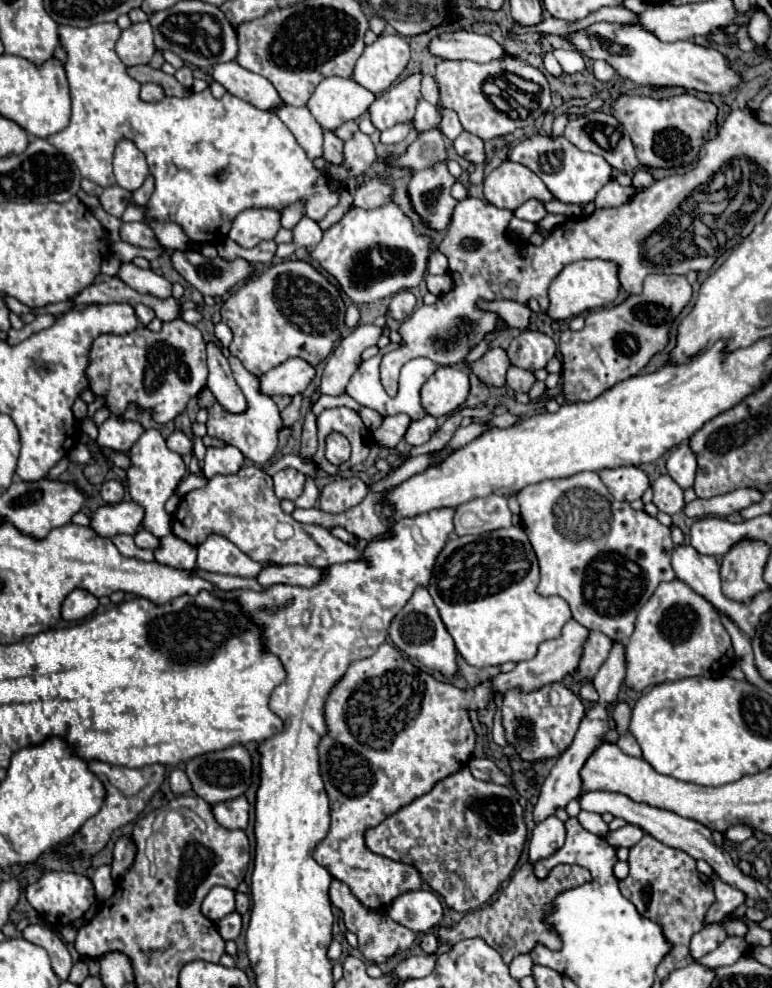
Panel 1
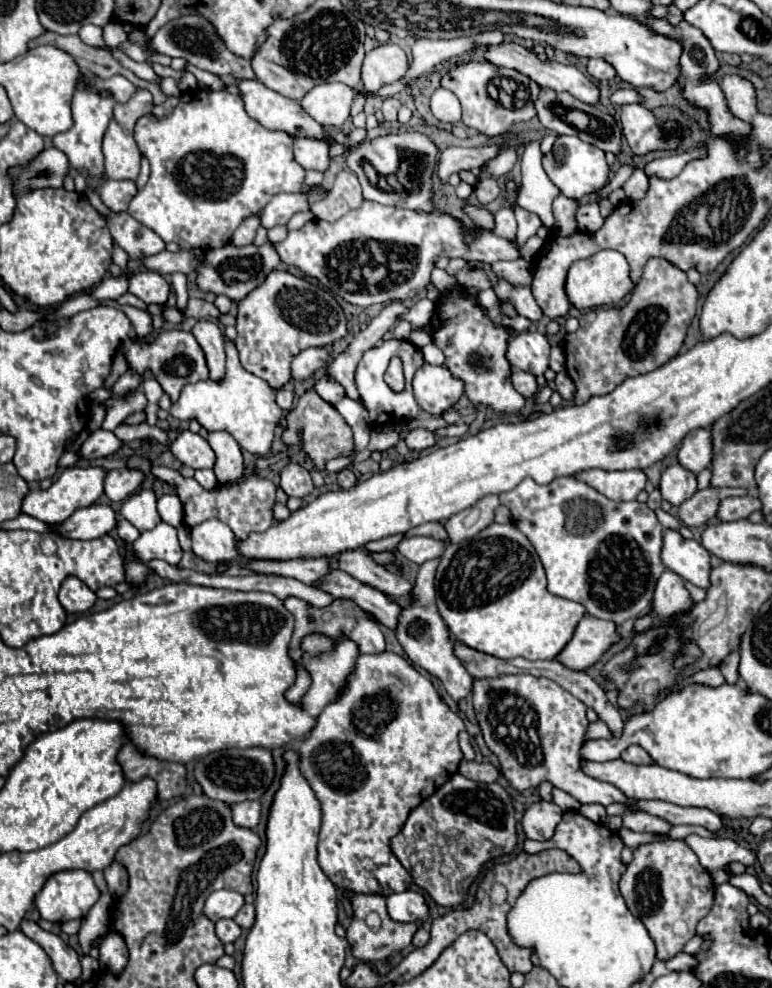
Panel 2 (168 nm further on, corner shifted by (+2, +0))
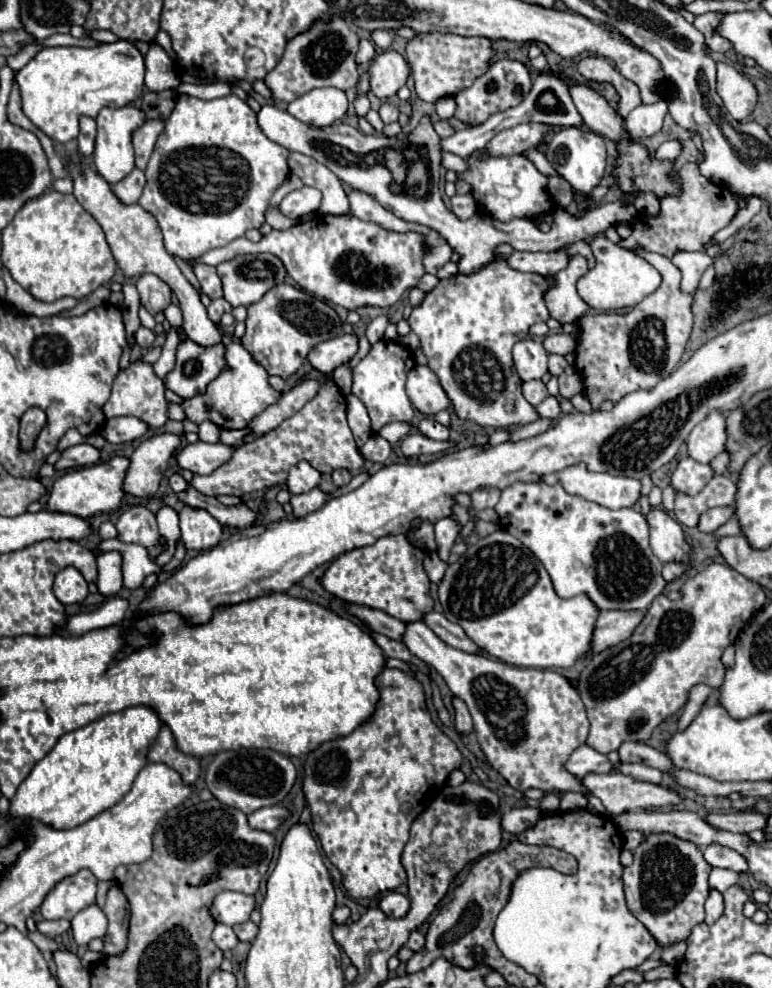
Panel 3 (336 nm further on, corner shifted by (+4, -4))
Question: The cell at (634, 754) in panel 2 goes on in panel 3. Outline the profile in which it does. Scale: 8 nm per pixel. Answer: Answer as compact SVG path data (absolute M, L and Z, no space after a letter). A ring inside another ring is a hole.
M620 763L620 773L630 775L640 781L650 781L650 783L662 783L662 771L656 771L654 767L648 767L644 763Z

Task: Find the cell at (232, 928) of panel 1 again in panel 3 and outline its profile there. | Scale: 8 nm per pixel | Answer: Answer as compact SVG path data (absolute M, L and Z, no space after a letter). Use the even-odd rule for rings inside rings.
M216 923L216 929L214 929L214 933L212 933L212 941L214 941L222 951L226 951L226 949L234 949L234 947L236 947L238 937L236 937L236 933L232 931L230 925Z

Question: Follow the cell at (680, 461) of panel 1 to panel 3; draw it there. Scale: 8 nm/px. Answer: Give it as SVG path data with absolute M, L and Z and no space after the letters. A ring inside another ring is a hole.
M712 411L704 421L700 421L686 445L688 445L688 455L692 459L696 459L698 463L710 463L716 455L720 455L724 451L724 441L726 441L726 431L724 431L724 423L726 415L720 411Z

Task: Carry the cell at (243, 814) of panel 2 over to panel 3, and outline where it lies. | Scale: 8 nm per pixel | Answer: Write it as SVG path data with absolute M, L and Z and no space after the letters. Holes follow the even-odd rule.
M272 805L272 807L262 807L260 811L254 811L248 815L248 825L252 829L260 829L260 831L268 831L272 833L282 819L288 815L288 811L280 805Z

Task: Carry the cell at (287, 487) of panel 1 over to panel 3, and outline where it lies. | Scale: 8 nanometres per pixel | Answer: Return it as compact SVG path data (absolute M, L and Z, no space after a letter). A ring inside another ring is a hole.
M300 461L298 465L294 465L286 479L286 487L288 487L290 495L308 493L318 483L320 483L320 473L314 467L310 467L306 461Z

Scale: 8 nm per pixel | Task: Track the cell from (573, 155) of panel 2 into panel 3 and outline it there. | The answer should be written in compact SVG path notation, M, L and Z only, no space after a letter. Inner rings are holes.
M566 127L554 133L554 137L548 143L546 149L546 159L554 167L554 171L564 177L576 193L588 195L604 177L606 169L606 145L604 139L588 129L576 129L576 127Z

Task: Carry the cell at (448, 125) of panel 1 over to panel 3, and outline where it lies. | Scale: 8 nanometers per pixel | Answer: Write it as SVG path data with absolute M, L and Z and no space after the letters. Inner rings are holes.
M442 97L436 101L436 113L440 119L450 119L454 115L454 109L456 109L456 103L452 97Z

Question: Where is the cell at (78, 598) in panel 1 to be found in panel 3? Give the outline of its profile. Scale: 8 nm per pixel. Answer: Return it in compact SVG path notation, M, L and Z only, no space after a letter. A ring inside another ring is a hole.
M74 567L62 569L54 581L54 595L64 605L82 603L88 597L88 585L86 585L82 573Z

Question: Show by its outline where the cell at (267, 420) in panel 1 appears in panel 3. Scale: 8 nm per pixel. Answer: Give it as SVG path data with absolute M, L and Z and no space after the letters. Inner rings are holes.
M228 343L224 351L224 371L206 387L202 395L196 395L192 399L182 401L182 409L186 413L186 419L194 423L212 421L220 429L236 429L236 427L248 427L248 423L264 411L264 407L270 407L280 399L280 393L274 391L268 383L268 373L264 367L252 361L250 353L240 343Z

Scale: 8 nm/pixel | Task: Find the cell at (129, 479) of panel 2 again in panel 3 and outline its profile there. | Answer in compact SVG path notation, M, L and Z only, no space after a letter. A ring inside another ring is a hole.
M158 433L140 447L130 457L130 467L122 483L124 493L136 497L152 497L158 491L162 473L168 467L172 453L180 447L180 437L170 433Z

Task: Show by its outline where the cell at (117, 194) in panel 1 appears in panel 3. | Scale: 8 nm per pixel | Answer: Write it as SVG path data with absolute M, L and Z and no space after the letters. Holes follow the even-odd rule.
M134 169L126 179L122 179L122 181L116 183L116 185L112 185L112 191L114 191L114 195L116 195L122 203L132 205L132 203L136 203L138 197L142 195L144 185L146 185L144 173L142 173L140 169Z

